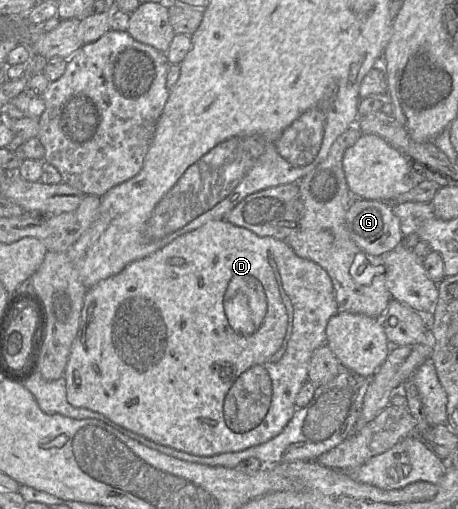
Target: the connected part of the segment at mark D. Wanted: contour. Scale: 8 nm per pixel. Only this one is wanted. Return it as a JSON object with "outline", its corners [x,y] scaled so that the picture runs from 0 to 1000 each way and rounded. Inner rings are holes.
{"outline":[[[491,430],[465,432],[421,454],[382,468],[378,473],[330,501],[286,515],[262,536],[216,552],[188,572],[181,603],[177,607],[172,646],[153,682],[148,711],[138,735],[144,749],[144,782],[148,792],[159,800],[186,802],[214,809],[236,819],[247,829],[286,845],[288,849],[310,855],[338,870],[369,876],[421,894],[467,896],[485,890],[517,888],[544,878],[568,874],[614,851],[638,821],[646,807],[646,778],[659,758],[672,749],[672,725],[679,699],[690,686],[705,676],[712,676],[714,635],[736,613],[738,601],[723,546],[701,523],[679,511],[664,509],[646,501],[646,497],[620,472],[583,464],[563,464],[537,448],[500,438]]]}

